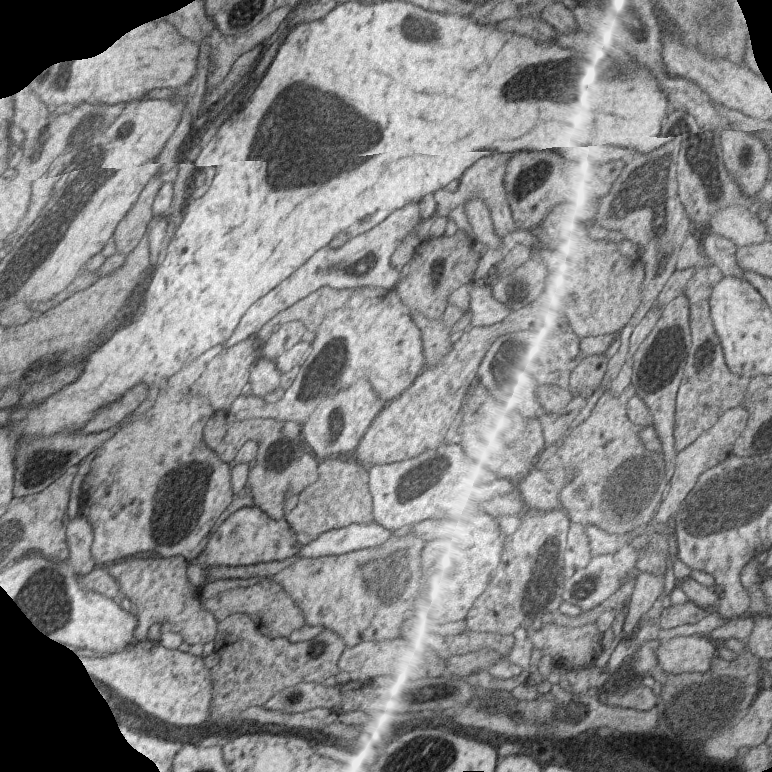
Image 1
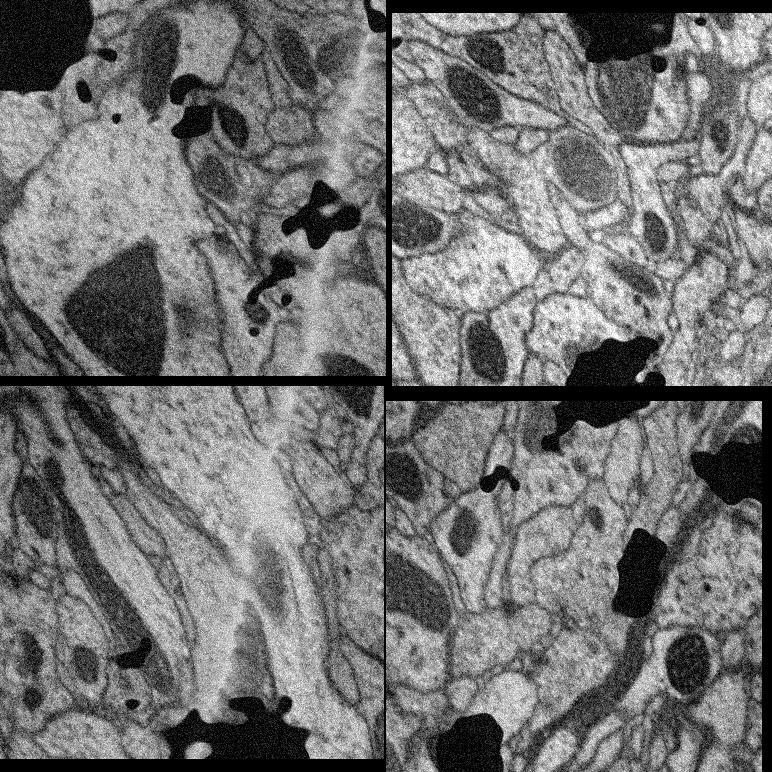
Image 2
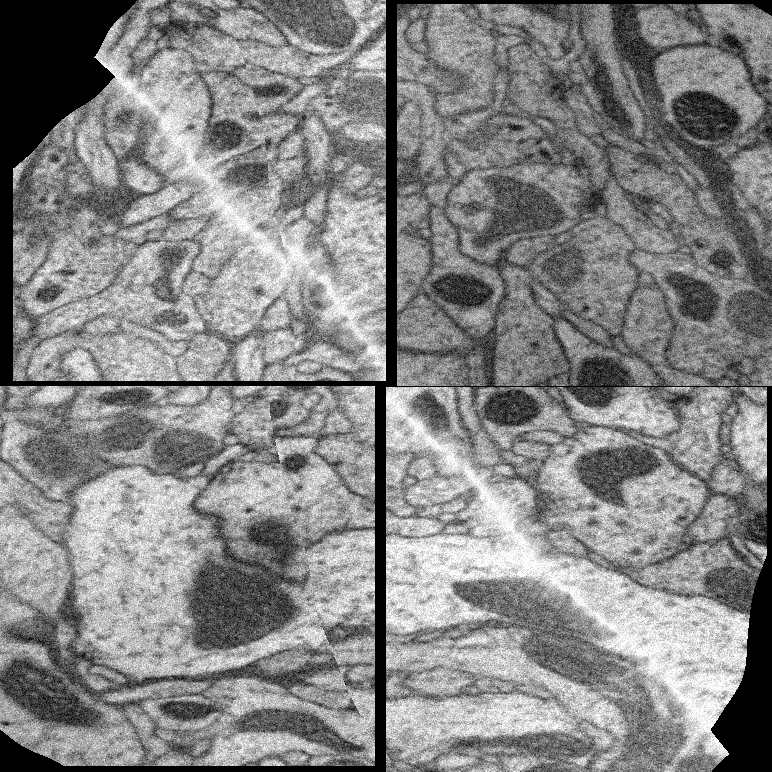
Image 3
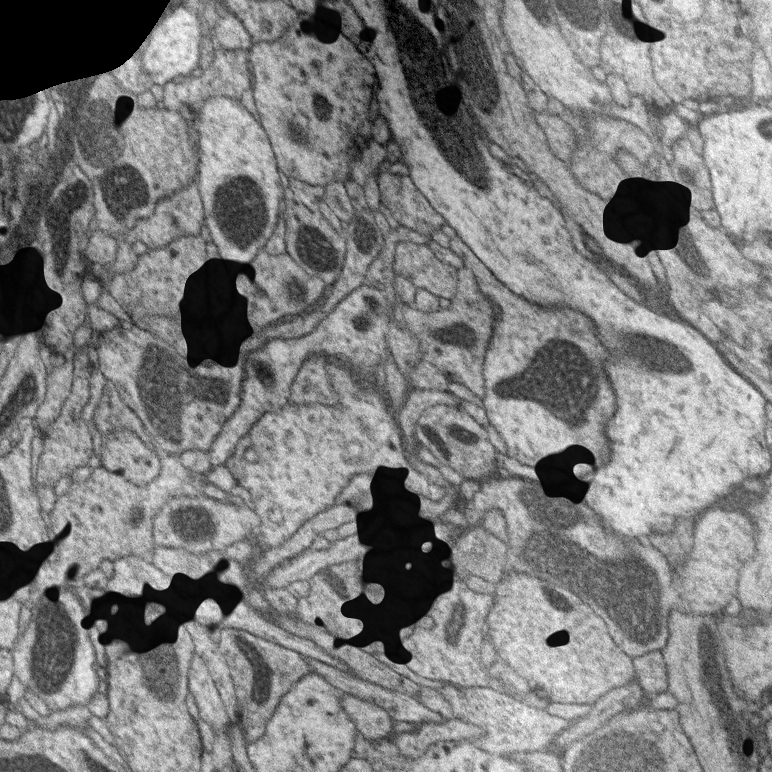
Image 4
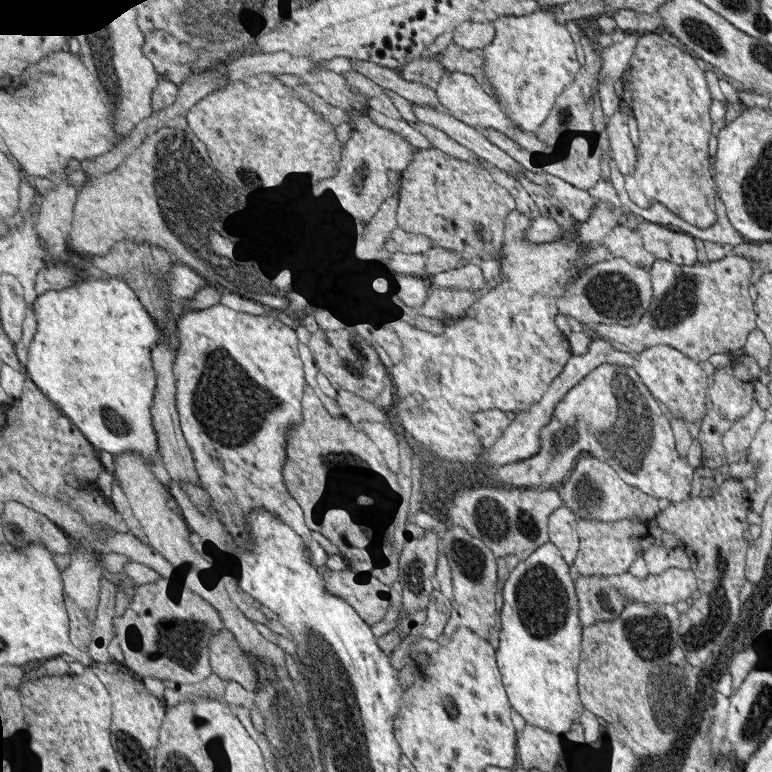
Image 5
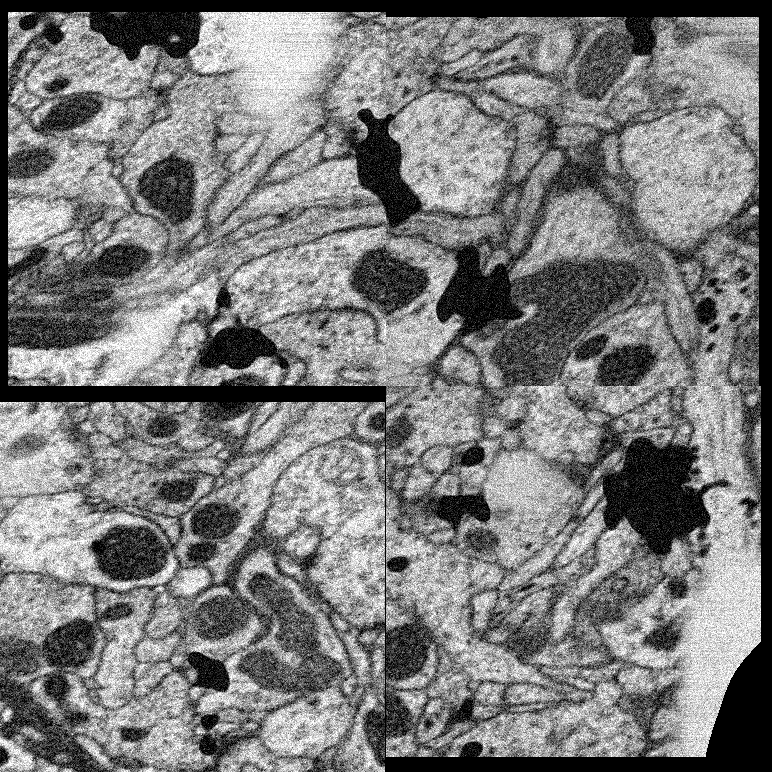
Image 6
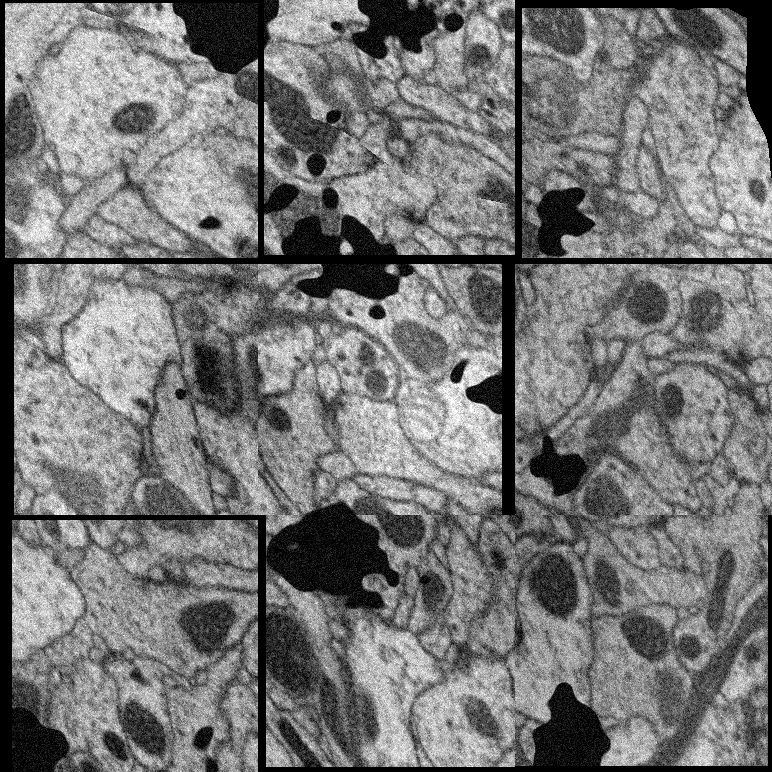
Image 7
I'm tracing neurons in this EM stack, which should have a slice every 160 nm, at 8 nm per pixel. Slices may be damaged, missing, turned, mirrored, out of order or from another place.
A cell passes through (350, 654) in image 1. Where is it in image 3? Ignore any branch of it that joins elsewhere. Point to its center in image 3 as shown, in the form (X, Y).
(645, 235)

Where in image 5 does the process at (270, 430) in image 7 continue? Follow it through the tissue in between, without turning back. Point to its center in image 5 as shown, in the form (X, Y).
(320, 450)

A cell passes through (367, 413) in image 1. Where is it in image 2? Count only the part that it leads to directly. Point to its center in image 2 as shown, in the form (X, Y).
(399, 410)

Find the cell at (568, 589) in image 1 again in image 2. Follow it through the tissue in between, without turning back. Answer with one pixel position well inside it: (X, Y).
(649, 221)

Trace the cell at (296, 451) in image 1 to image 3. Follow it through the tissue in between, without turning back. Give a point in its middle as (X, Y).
(508, 411)

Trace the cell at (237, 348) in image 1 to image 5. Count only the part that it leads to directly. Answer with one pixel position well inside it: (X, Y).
(370, 595)

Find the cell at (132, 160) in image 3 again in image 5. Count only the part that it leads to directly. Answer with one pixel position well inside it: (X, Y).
(463, 95)

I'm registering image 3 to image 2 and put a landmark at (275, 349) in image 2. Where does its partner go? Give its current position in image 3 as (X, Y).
(333, 469)

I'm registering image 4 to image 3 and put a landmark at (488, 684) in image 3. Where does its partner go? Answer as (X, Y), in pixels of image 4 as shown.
(554, 112)

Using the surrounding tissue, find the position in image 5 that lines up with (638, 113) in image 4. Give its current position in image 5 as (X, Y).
(122, 659)

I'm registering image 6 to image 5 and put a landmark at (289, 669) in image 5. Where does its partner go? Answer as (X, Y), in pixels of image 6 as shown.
(126, 276)

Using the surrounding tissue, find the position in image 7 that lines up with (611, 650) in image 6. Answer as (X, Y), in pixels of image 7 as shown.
(576, 80)

